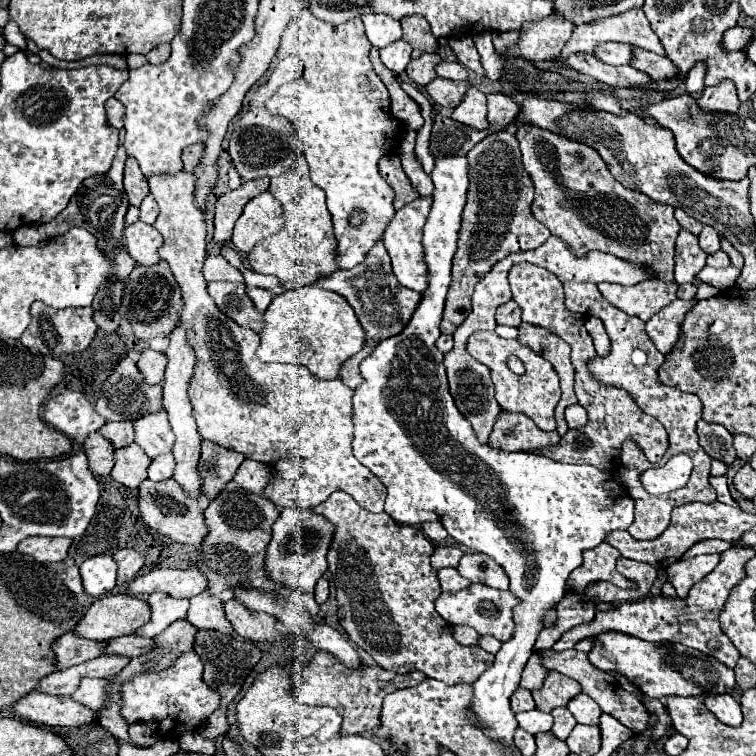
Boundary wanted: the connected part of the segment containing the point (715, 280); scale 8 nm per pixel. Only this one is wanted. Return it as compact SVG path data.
M705 266L705 268L699 272L697 280L707 282L707 284L711 284L711 286L717 286L717 288L721 288L721 290L729 290L729 288L733 288L733 284L735 284L739 272L741 272L741 270L735 268L735 266L721 268L721 270Z

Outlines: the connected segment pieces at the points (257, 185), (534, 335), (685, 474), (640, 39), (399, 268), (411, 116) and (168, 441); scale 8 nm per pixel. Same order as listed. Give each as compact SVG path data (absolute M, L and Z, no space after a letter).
M257 178L251 182L241 184L237 190L225 192L215 202L214 235L216 243L224 243L231 240L235 220L241 216L243 206L253 196L265 192L269 186L269 178Z
M527 322L519 324L517 340L523 346L529 346L539 356L543 356L545 360L549 360L553 364L555 372L559 374L563 394L561 394L561 400L555 408L555 420L557 420L557 434L565 436L565 432L569 428L567 428L567 422L563 418L563 412L565 412L567 406L577 402L575 392L573 392L573 374L575 374L575 370L573 370L571 360L569 360L571 348L565 344L565 340L557 338L555 332L551 332L547 328L539 328L535 324L527 324Z
M677 454L667 460L665 466L649 468L641 474L641 484L651 494L665 494L683 488L691 474L691 458L687 454Z
M635 8L621 16L611 16L607 20L577 26L575 32L571 34L571 40L567 40L567 44L563 46L563 52L559 56L569 56L575 52L595 54L595 44L603 44L609 40L627 42L627 44L639 46L643 50L655 52L659 56L665 54L663 44L651 30L649 20L645 18L643 10Z
M417 198L411 204L403 206L401 210L395 212L391 224L387 226L383 240L385 240L385 248L389 252L389 258L393 262L393 274L395 278L415 290L415 292L423 292L427 288L427 266L423 262L423 246L421 246L421 232L423 232L423 224L427 220L431 208L431 198Z
M371 48L369 58L371 58L371 64L373 64L373 70L377 72L377 76L381 78L387 90L389 90L389 96L391 96L391 116L397 118L405 128L419 130L423 126L423 116L421 116L419 104L415 100L411 100L401 90L401 86L397 82L397 76L379 60L379 50Z
M165 410L135 420L133 428L135 428L135 442L147 452L149 458L155 458L159 454L171 454L175 436L171 432Z

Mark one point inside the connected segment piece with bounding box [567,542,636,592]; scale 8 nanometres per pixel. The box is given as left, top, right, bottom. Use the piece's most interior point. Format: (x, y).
(598, 564)

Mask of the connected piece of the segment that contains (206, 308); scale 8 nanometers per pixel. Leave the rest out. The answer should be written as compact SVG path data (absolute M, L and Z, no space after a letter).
M179 172L175 176L153 176L149 180L149 190L159 204L159 216L155 220L155 228L163 236L163 248L159 248L159 256L165 258L171 266L175 280L179 282L183 294L183 310L179 326L187 332L187 342L191 344L197 364L193 368L191 384L189 384L189 400L193 404L193 414L197 420L199 434L211 442L223 444L225 448L237 450L251 460L259 460L271 464L273 482L265 488L265 496L273 500L277 506L297 506L311 508L329 498L335 490L343 490L355 498L355 502L369 512L383 512L383 502L387 488L383 482L365 468L353 456L353 424L351 424L351 396L353 390L341 384L339 380L319 380L311 376L309 368L301 364L267 364L255 356L255 346L259 342L259 334L251 332L235 324L227 318L215 302L207 294L207 282L201 274L205 260L205 216L195 206L195 180L189 172Z

